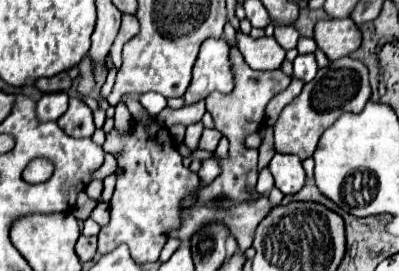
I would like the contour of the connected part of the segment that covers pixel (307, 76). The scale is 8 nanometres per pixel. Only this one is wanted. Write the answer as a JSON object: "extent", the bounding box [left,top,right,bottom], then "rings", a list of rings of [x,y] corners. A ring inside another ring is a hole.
{"extent":[294,54,318,82],"rings":[[[298,54],[294,60],[294,78],[300,78],[302,82],[310,82],[318,72],[316,56],[314,54]]]}

